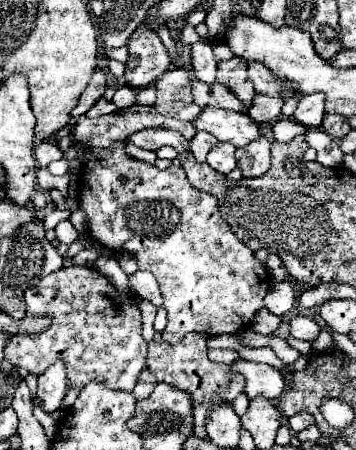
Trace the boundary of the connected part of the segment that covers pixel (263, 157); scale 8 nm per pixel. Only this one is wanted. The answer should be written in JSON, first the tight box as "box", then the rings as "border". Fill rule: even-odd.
{"box":[236,135,270,177],"border":[[[260,135],[246,147],[236,149],[236,161],[244,177],[260,177],[270,167],[270,141]]]}

